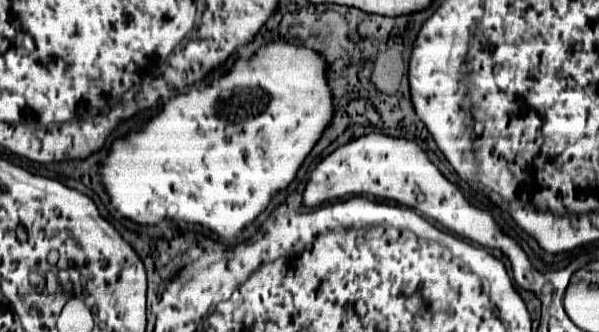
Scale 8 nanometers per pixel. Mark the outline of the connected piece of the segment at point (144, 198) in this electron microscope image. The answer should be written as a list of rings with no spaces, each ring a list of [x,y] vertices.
[[[270,44],[262,48],[254,60],[238,60],[224,76],[218,76],[216,82],[202,82],[190,88],[184,88],[184,92],[172,92],[162,100],[162,108],[144,124],[142,128],[130,132],[126,140],[116,140],[110,154],[108,154],[108,164],[102,166],[102,182],[106,186],[106,192],[112,200],[112,206],[126,218],[138,222],[138,224],[160,224],[164,220],[174,220],[180,224],[200,224],[210,230],[214,230],[218,236],[236,236],[240,234],[250,222],[258,218],[258,214],[268,206],[272,194],[284,186],[288,186],[308,152],[314,148],[318,142],[318,136],[328,128],[332,120],[332,100],[328,92],[328,82],[326,82],[326,60],[318,56],[318,52],[302,48],[302,46],[282,46],[282,44]]]

